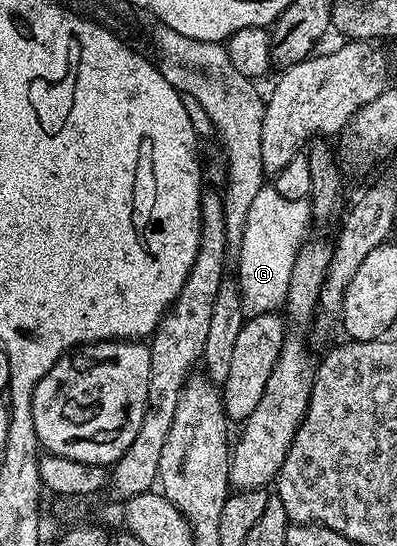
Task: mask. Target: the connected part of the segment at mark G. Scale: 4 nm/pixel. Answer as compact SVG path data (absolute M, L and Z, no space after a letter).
M264 183L259 194L252 199L251 210L248 211L247 222L245 223L245 229L242 232L241 247L236 254L236 260L238 260L238 281L236 280L236 287L241 295L241 311L244 319L254 318L256 315L260 314L277 312L285 304L288 285L291 282L292 269L295 266L296 255L298 254L299 247L305 244L305 241L309 236L307 233L309 227L312 227L311 218L312 208L307 200L285 200L279 195L272 183Z

